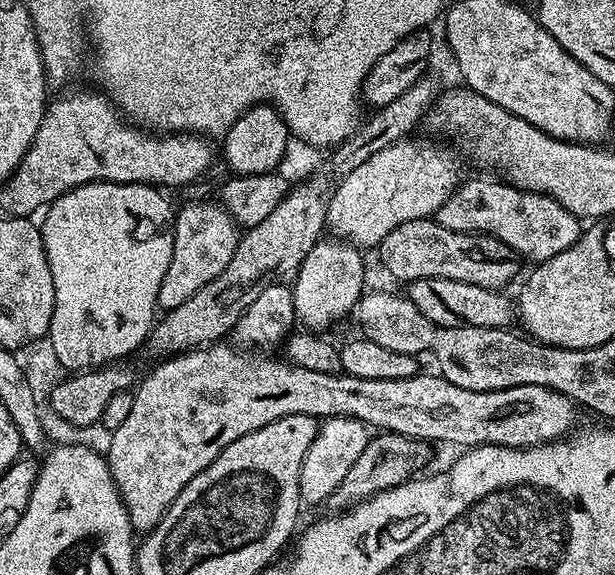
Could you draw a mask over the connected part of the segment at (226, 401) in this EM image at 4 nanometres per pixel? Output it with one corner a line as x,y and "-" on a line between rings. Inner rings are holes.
208,345
156,362
159,364
143,380
140,378
134,388
133,409
129,417
120,428
113,430
112,444
105,458
136,532
150,533
161,521
169,505
173,505
181,489
185,489
185,485
189,485
197,473
204,471
219,456
221,449
225,449
225,445
233,445
237,437
245,437
250,431
261,429
286,415
346,415
348,419
360,419
368,428
383,433
408,435
412,441
440,439
458,449
485,445
540,447
543,443
564,438
576,426
576,404
561,393
541,385
474,391
461,389
461,385
453,385
438,373
420,373
401,381
365,381
365,377
317,373
282,358
266,359
251,351
223,346

